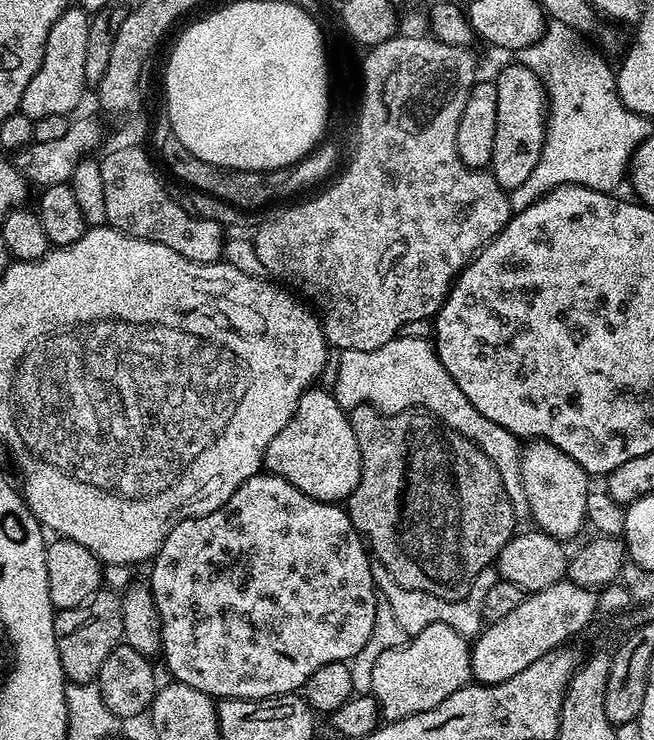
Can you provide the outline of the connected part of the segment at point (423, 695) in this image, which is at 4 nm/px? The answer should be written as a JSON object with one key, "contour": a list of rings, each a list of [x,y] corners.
{"contour":[[[434,621],[407,644],[386,650],[374,662],[371,695],[380,704],[385,721],[401,720],[422,710],[434,710],[438,702],[450,698],[454,690],[464,688],[472,680],[472,650],[469,641],[450,625]]]}

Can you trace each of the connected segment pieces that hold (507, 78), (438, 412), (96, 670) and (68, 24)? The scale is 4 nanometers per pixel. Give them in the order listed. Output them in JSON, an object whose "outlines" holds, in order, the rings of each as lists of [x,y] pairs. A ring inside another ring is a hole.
{"outlines":[[[[513,62],[494,76],[498,86],[498,126],[494,133],[492,177],[506,190],[522,186],[542,154],[544,132],[548,129],[548,94],[544,83],[525,64]]],[[[401,334],[386,342],[386,346],[378,346],[378,350],[343,350],[339,356],[334,395],[345,410],[360,404],[371,404],[381,414],[409,410],[423,410],[431,414],[439,423],[480,447],[482,454],[494,462],[498,478],[502,478],[502,486],[506,486],[508,500],[517,517],[529,515],[528,495],[522,486],[521,437],[510,434],[510,430],[498,426],[498,422],[490,422],[490,418],[481,414],[474,407],[474,402],[458,390],[458,382],[454,382],[454,378],[450,378],[450,370],[442,366],[431,339]]],[[[107,590],[96,592],[78,606],[61,608],[56,612],[50,636],[56,639],[55,659],[60,661],[61,673],[73,684],[91,684],[99,677],[102,662],[122,643],[121,597]]],[[[70,6],[50,26],[50,38],[46,38],[46,54],[42,58],[42,66],[38,66],[38,74],[30,78],[30,86],[22,94],[20,112],[34,122],[38,118],[47,118],[49,114],[68,116],[80,104],[84,96],[84,88],[88,84],[86,78],[86,38],[90,16],[79,6]]]]}

